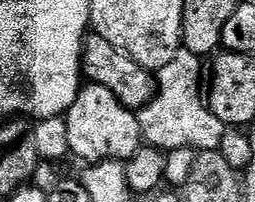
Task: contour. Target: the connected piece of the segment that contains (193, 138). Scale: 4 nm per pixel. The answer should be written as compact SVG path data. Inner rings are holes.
M182 48L178 52L178 56L174 56L174 60L170 60L170 64L166 64L166 68L162 68L158 72L156 94L152 102L140 110L138 114L140 132L147 145L155 146L156 149L165 152L178 148L190 148L197 152L219 150L226 133L226 127L222 120L218 120L218 116L214 116L214 112L208 106L205 83L200 83L200 62L202 62L201 55Z

